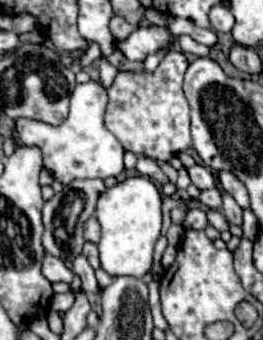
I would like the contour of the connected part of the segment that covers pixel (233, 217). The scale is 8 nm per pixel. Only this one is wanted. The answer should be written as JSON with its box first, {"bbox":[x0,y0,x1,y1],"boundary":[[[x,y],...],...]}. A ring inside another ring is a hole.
{"bbox":[223,193,243,225],"boundary":[[[223,193],[223,215],[225,215],[225,219],[233,225],[241,225],[241,213],[243,213],[243,209],[233,201],[233,197]]]}

